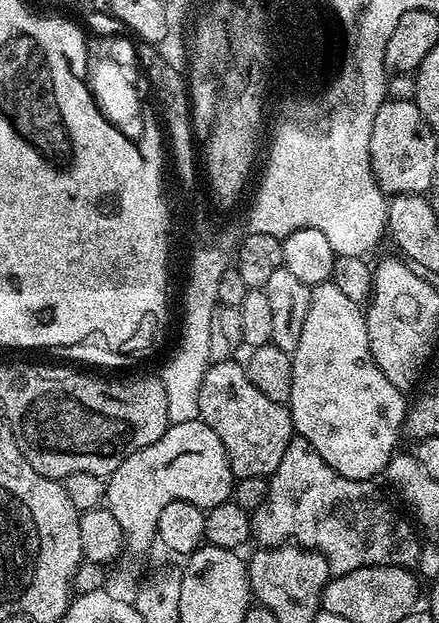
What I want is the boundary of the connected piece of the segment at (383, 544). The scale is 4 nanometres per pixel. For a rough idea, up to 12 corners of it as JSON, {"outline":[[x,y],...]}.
{"outline":[[293,437],[251,511],[261,547],[333,575],[415,567],[421,539],[375,481]]}

